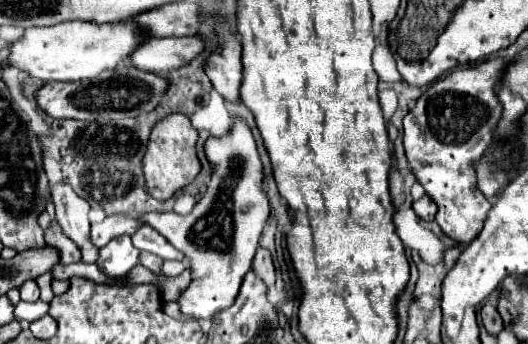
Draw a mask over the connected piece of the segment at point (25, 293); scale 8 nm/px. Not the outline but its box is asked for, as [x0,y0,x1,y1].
[21,280,39,302]

